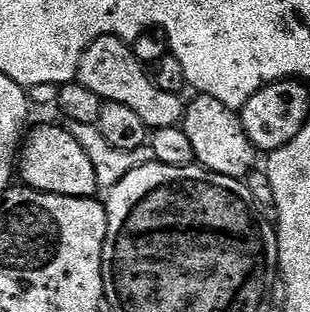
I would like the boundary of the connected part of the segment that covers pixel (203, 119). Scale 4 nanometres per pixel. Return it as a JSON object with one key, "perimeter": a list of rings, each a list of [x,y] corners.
{"perimeter":[[[197,94],[195,98],[193,103],[189,102],[185,106],[182,126],[186,137],[190,137],[190,145],[194,145],[196,163],[204,170],[213,171],[222,177],[247,180],[257,166],[258,152],[250,137],[246,137],[246,129],[242,129],[239,114],[209,95]]]}

